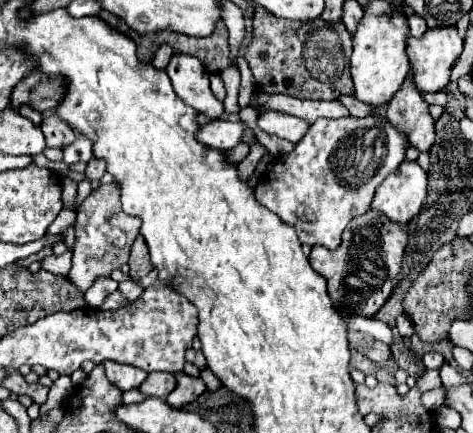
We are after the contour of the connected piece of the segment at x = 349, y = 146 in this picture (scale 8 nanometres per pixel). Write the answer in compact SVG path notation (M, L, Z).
M365 116L365 118L319 118L311 124L309 132L295 144L295 150L283 156L257 184L255 198L265 204L271 212L275 212L283 222L295 226L301 244L323 244L329 250L335 250L341 244L341 234L345 226L357 214L365 214L371 206L373 192L381 180L385 180L397 166L405 160L407 150L407 134L393 124L385 124L381 116Z

